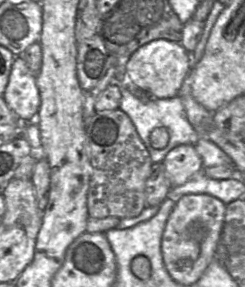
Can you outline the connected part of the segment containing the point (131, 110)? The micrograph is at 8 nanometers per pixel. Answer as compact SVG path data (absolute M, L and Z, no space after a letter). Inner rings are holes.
M115 73L115 84L119 86L122 93L122 98L120 102L120 109L125 112L131 121L133 122L136 131L143 141L145 147L147 148L152 162L159 163L163 162L166 155L178 145L182 144L191 144L194 145L200 139L198 131L190 124L185 108L181 101L181 98L176 97L167 98L167 99L158 99L158 98L143 98L135 94L128 83L119 83L118 84L118 74ZM156 127L165 127L169 133L169 141L165 148L155 149L150 144L150 134L152 130Z

